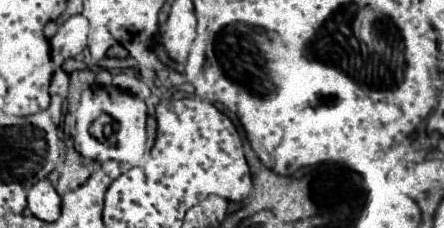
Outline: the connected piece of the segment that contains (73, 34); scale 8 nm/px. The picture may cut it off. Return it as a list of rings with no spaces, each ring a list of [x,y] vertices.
[[[72,16],[68,18],[56,32],[56,36],[50,40],[52,46],[52,62],[56,66],[62,66],[68,58],[78,56],[84,52],[88,40],[88,20],[84,16]]]

